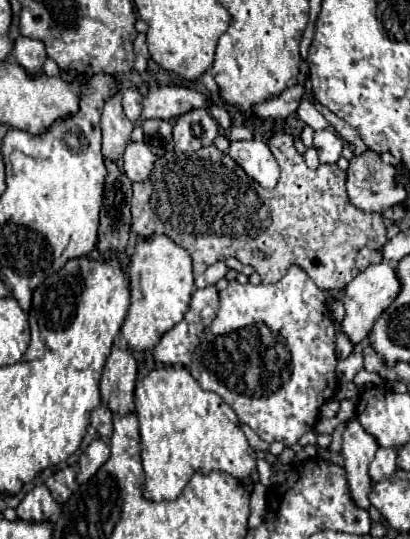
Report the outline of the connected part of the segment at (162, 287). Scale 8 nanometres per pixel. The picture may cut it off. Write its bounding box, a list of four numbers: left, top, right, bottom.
[121,234,195,350]

